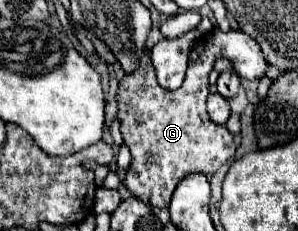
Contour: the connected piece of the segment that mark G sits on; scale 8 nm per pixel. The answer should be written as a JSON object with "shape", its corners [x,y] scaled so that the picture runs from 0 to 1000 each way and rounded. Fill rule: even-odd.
{"shape":[[[735,121],[708,130],[661,182],[641,225],[628,329],[601,390],[534,381],[520,303],[500,234],[480,234],[466,286],[419,320],[399,355],[393,390],[393,519],[406,537],[406,580],[419,623],[440,649],[440,719],[419,753],[426,823],[473,874],[527,900],[560,900],[581,848],[587,805],[628,753],[695,753],[728,745],[762,693],[789,667],[782,589],[755,545],[728,545],[701,519],[688,476],[688,424],[701,407],[701,312],[715,303],[715,268],[735,242],[775,242],[789,260],[789,303],[809,338],[869,346],[896,303],[896,268],[869,190],[822,156],[809,130],[742,139]]]}

